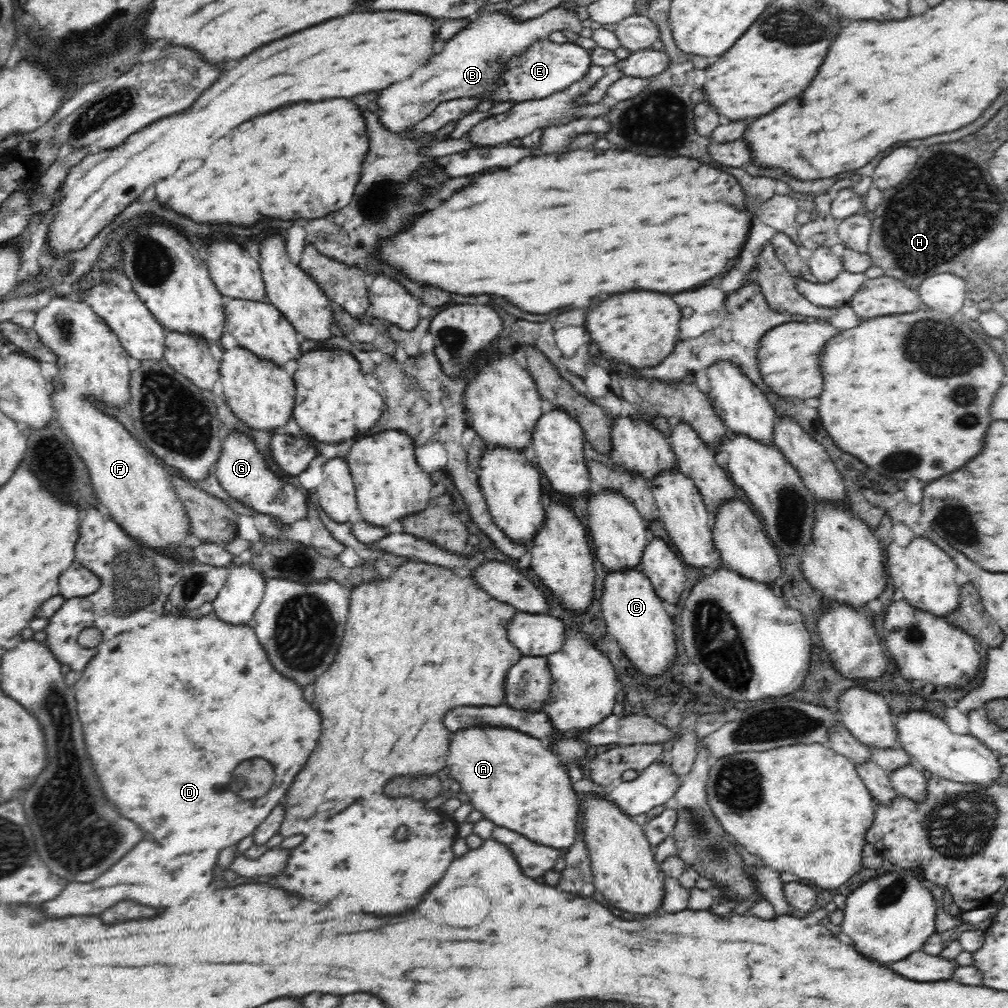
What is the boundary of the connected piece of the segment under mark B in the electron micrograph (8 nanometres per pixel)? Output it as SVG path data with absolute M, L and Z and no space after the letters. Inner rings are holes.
M556 7L553 9L550 9L548 12L545 12L542 14L542 16L537 16L536 18L531 18L528 20L523 20L523 21L516 21L514 17L510 17L508 13L504 13L503 11L493 11L491 13L486 13L483 16L479 16L474 20L473 22L470 21L465 27L462 32L458 32L446 46L441 46L439 48L444 48L444 50L438 50L438 54L432 54L434 58L428 62L428 64L424 64L422 68L418 68L410 78L406 78L406 80L400 80L400 82L396 82L396 84L392 84L390 88L386 88L384 90L380 90L378 92L378 98L376 98L376 103L380 108L376 111L378 113L378 119L382 121L382 125L386 127L386 129L390 129L392 132L402 132L408 130L408 128L413 127L417 122L420 122L423 118L426 118L428 114L430 114L440 102L448 102L448 100L456 100L456 98L477 98L478 96L483 96L483 98L486 98L486 94L490 94L492 90L498 89L499 85L501 84L500 81L500 74L504 72L504 66L506 66L506 62L512 58L513 56L516 56L516 54L524 54L534 42L538 42L538 40L549 40L548 36L552 34L552 32L564 32L564 30L572 30L572 32L575 32L576 34L580 34L582 30L582 21L578 19L578 14L570 9L570 8L563 8L563 7Z

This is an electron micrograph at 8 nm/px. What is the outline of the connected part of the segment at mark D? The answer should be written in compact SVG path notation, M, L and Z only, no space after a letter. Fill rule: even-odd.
M214 611L206 613L200 618L189 616L187 612L169 613L152 620L148 626L121 632L110 640L102 641L98 649L98 654L95 654L94 658L85 666L80 678L72 687L76 692L76 700L78 700L78 716L82 720L88 754L90 754L90 760L94 762L94 768L100 776L100 782L104 786L106 796L120 808L120 812L124 816L138 822L160 844L168 844L174 840L180 840L180 842L190 840L192 842L190 848L194 848L194 850L214 849L220 852L252 835L258 826L266 820L266 817L270 816L270 812L276 808L280 798L286 794L286 790L294 782L294 776L308 762L308 758L310 758L312 750L316 748L318 738L322 734L322 718L320 718L318 710L310 702L304 700L304 692L294 680L290 680L274 670L274 666L268 660L266 650L256 637L254 627L248 623L239 625L226 623L222 619L218 619L218 615ZM254 756L266 758L274 766L274 772L276 772L274 788L264 798L258 798L254 802L226 802L226 800L222 800L222 798L226 798L224 792L230 792L228 790L230 776L212 776L212 774L232 774L234 768L242 760L248 760Z

